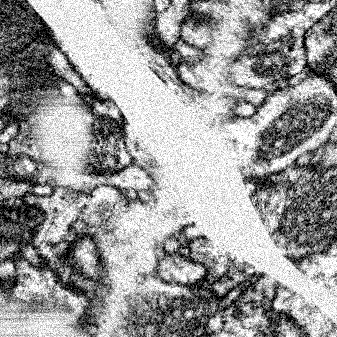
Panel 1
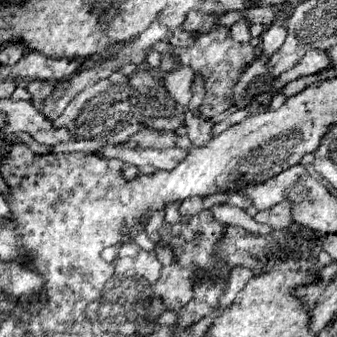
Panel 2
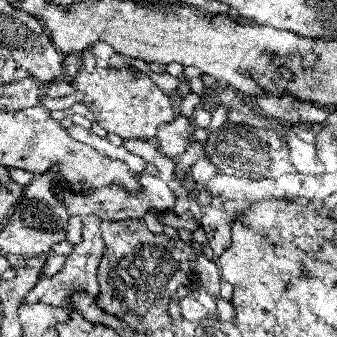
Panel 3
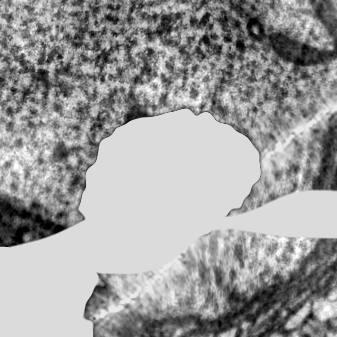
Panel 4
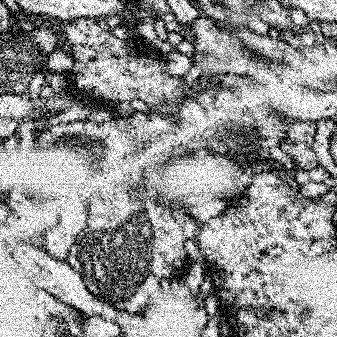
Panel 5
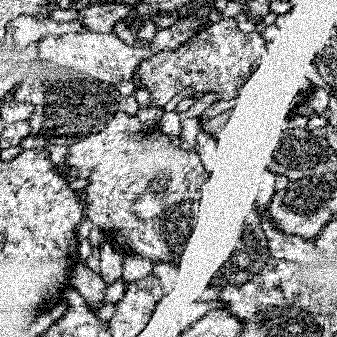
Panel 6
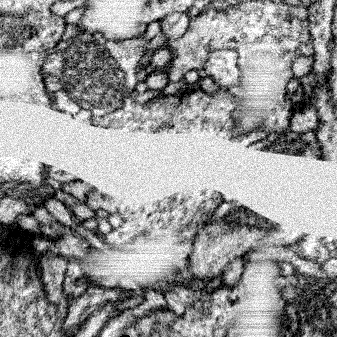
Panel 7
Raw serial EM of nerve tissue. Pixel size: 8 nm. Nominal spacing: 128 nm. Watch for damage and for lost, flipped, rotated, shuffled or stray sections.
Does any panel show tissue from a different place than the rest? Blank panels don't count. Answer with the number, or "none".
4

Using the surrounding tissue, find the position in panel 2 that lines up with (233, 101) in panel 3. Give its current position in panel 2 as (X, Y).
(113, 64)

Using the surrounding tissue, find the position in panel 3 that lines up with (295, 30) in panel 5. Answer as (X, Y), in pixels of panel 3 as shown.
(291, 60)

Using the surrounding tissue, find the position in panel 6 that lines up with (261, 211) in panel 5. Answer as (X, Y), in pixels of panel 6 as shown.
(42, 177)

